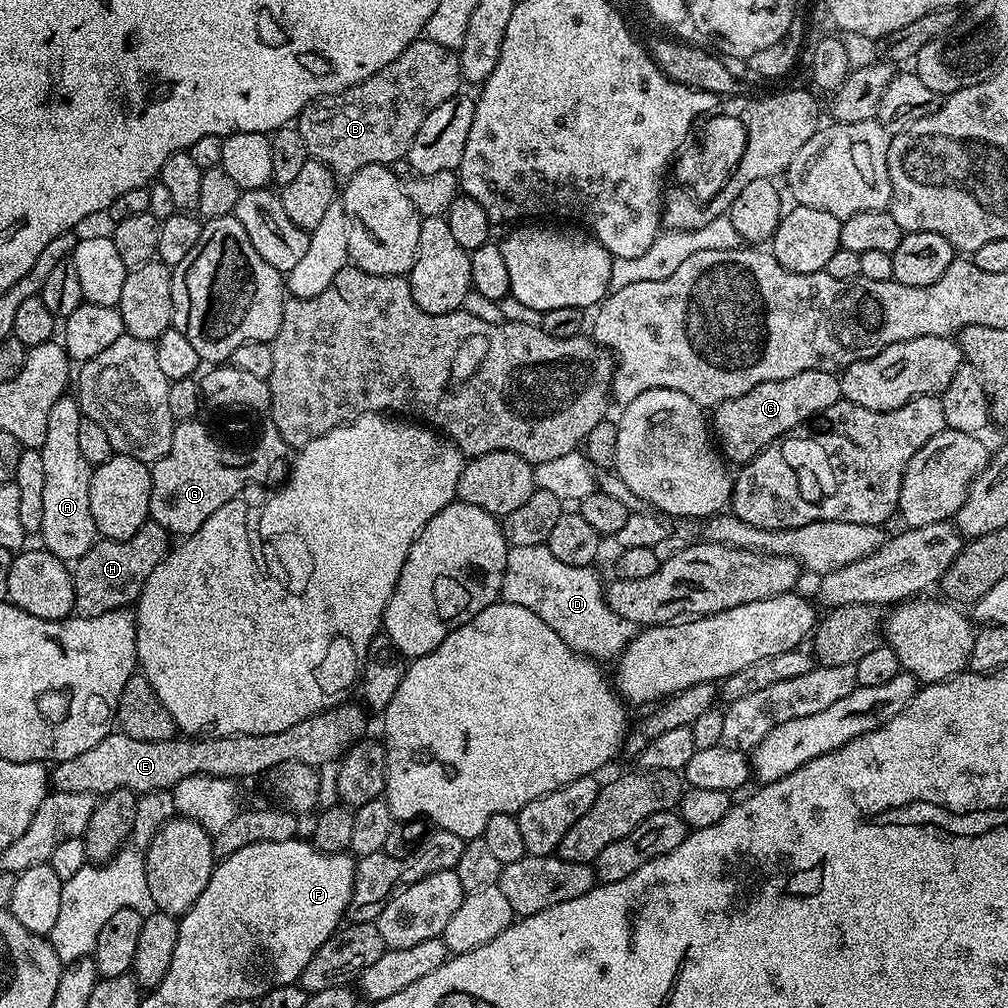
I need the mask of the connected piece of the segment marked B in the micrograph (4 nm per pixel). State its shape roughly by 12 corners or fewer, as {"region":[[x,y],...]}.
{"region":[[421,38],[310,101],[311,159],[340,178],[407,157],[461,91],[459,55]]}

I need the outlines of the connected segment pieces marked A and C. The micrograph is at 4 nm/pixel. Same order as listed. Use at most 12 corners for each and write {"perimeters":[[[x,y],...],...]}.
{"perimeters":[[[80,401],[50,408],[40,448],[43,547],[80,560],[98,539]],[[806,370],[717,404],[725,461],[749,464],[841,398]]]}

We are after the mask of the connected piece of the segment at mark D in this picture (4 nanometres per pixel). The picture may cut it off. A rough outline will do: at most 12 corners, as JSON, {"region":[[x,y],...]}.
{"region":[[510,546],[501,599],[580,655],[619,657],[636,626],[591,565]]}

